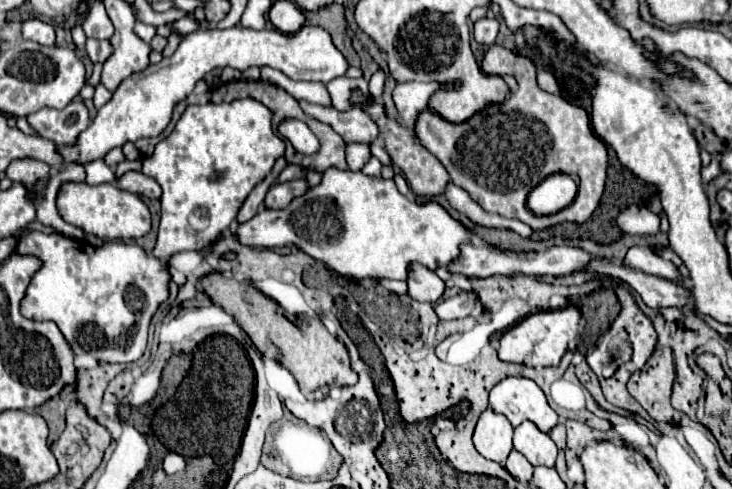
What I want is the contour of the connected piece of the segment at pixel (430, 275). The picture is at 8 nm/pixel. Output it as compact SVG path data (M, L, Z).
M413 264L413 276L409 276L407 284L409 296L417 302L435 304L445 292L445 282L435 272L429 272L427 268L417 268L417 264Z

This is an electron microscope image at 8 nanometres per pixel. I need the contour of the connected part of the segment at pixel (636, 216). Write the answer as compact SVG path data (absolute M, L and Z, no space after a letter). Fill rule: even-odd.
M629 206L617 216L617 226L627 234L655 236L659 232L659 216L645 206Z

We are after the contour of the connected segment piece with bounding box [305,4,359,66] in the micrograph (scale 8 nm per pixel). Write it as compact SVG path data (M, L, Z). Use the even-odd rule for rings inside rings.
M329 4L325 8L319 8L315 12L305 12L307 22L313 26L321 26L331 34L331 40L335 48L345 56L349 66L359 66L359 58L351 46L351 38L345 34L345 18L343 18L343 6L341 4Z

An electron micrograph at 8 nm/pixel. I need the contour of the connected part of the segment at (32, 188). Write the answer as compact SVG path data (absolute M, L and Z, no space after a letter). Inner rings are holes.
M13 160L5 174L15 184L23 184L27 188L29 200L37 202L45 194L45 188L51 176L51 168L39 160Z

